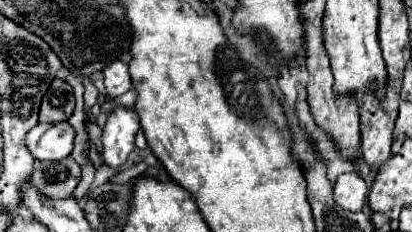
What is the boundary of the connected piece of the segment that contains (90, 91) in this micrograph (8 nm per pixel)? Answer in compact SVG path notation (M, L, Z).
M83 79L83 85L85 85L85 111L89 113L89 121L95 123L95 115L91 113L91 109L95 107L97 103L97 87L91 83L91 79Z

